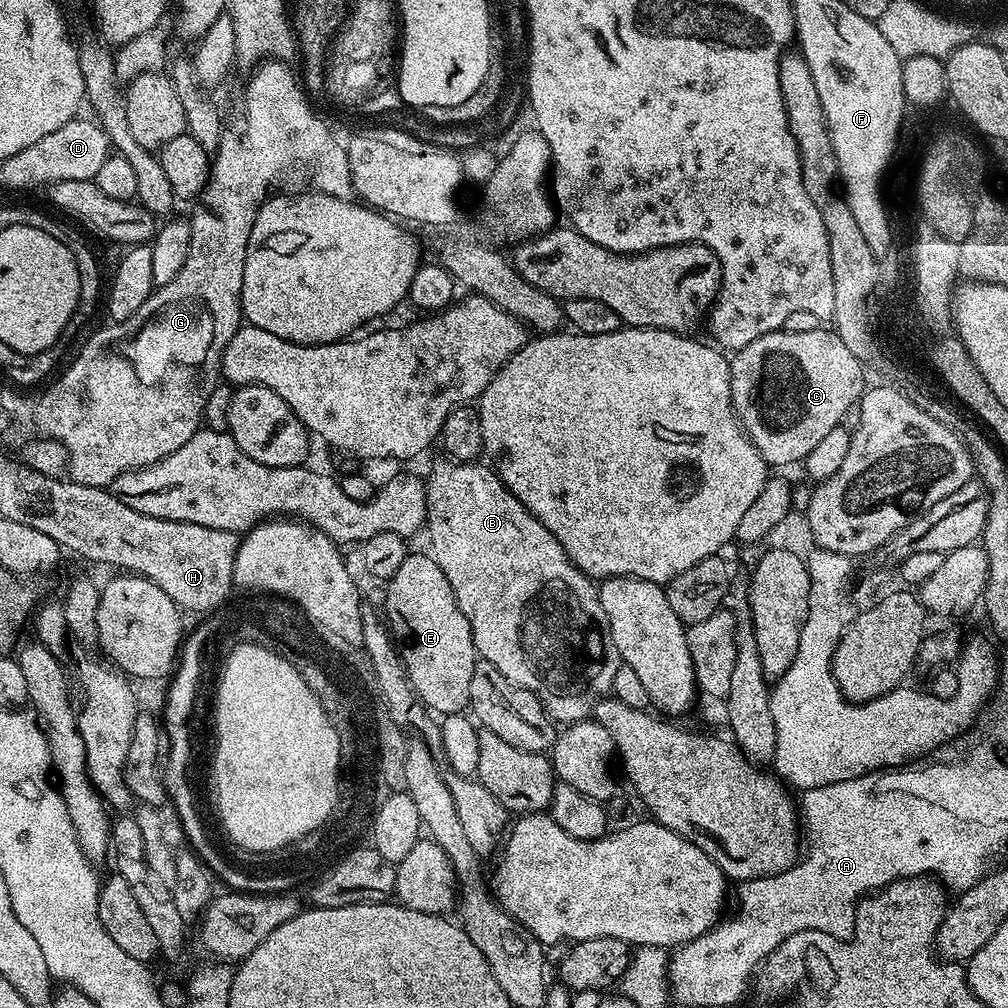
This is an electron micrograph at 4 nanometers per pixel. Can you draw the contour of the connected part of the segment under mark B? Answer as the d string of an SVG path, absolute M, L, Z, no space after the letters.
M444 458L426 476L430 555L442 566L450 590L454 590L458 610L470 622L477 657L490 662L510 682L535 692L553 721L567 726L589 719L600 701L611 693L614 674L618 674L622 663L610 634L610 622L606 622L606 610L602 610L599 587L592 577L574 566L562 542L518 502L501 482L499 471L491 472L482 465Z

